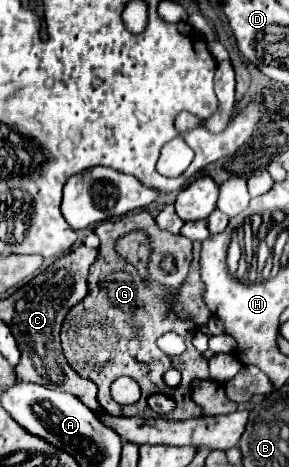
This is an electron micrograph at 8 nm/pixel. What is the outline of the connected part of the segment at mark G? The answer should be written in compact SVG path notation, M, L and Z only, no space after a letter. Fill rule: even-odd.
M132 212L126 216L120 216L118 222L116 220L108 220L108 222L100 222L94 228L94 234L100 238L100 250L98 250L98 258L90 268L90 276L88 276L88 296L78 302L72 310L70 310L70 324L66 324L68 328L80 330L76 340L78 348L66 348L68 350L68 364L84 378L92 380L98 386L98 402L100 406L110 414L110 416L156 416L156 412L152 408L148 408L146 398L150 394L166 394L168 398L172 398L176 402L174 412L168 414L170 420L188 420L188 418L196 418L200 416L200 408L192 402L192 382L194 380L210 380L210 372L208 372L208 358L204 358L194 346L192 346L192 338L196 332L196 324L192 320L180 318L178 314L174 314L170 308L170 296L166 292L174 292L182 286L182 282L186 280L188 274L188 266L192 262L192 242L180 234L172 234L172 232L164 232L156 226L154 218L146 212ZM116 224L118 230L116 232ZM132 230L142 230L146 232L146 236L150 238L150 246L152 246L152 254L150 254L150 266L154 266L154 262L160 264L160 256L164 254L172 254L176 258L178 264L178 272L176 274L164 274L160 270L160 278L152 276L148 280L142 280L138 270L128 264L120 254L114 252L114 244L120 236L132 232ZM170 312L170 314L166 314ZM130 328L140 328L142 330L142 340L146 342L154 342L154 344L142 344L142 350L134 356L128 354L128 346L126 342L130 340ZM164 332L180 332L186 336L188 348L182 356L168 356L164 354L158 346L156 340L164 334ZM174 366L186 366L184 378L180 388L168 388L162 380L162 374L168 368ZM118 376L132 376L140 388L142 388L142 396L138 402L122 406L118 402L112 400L110 396L110 384L118 378Z

